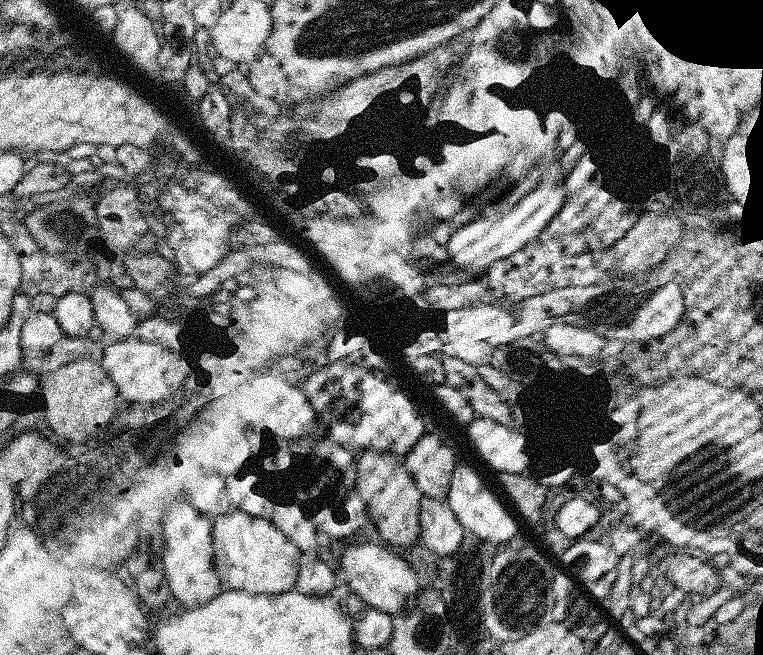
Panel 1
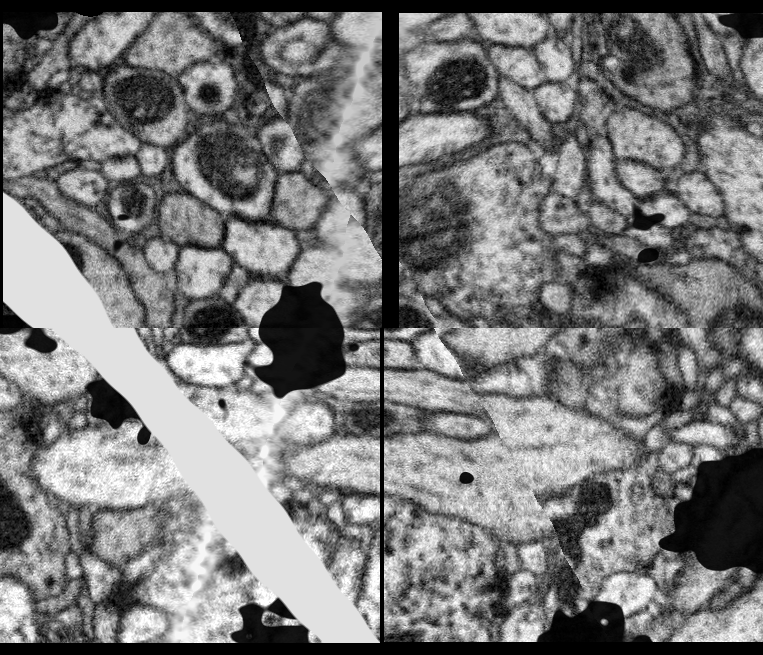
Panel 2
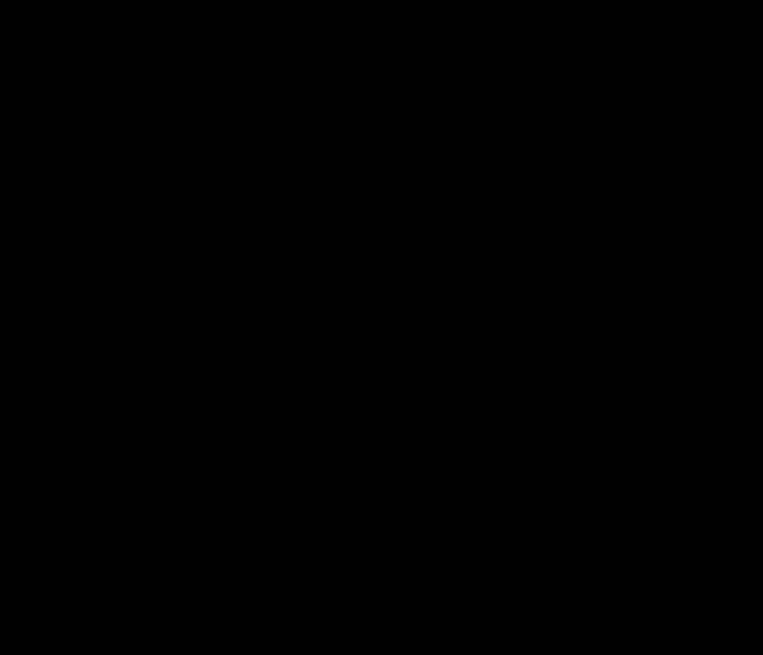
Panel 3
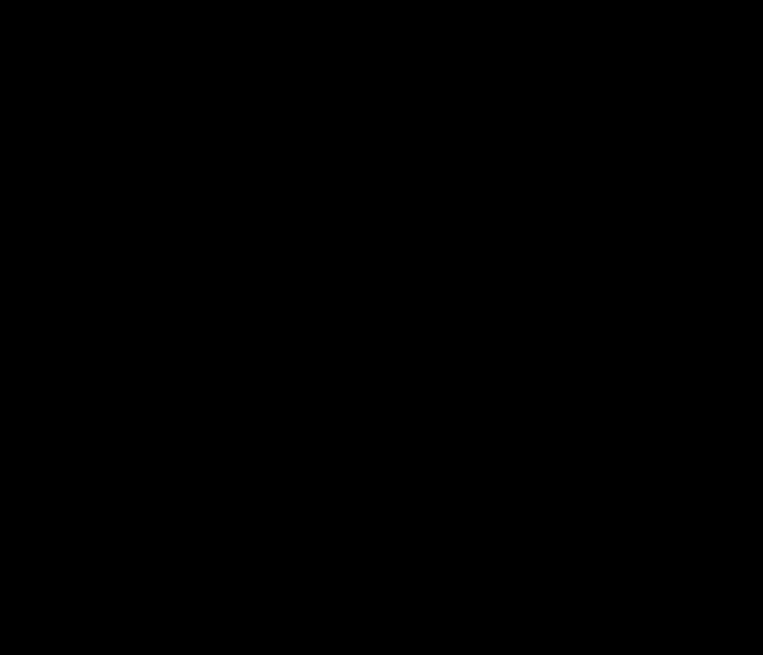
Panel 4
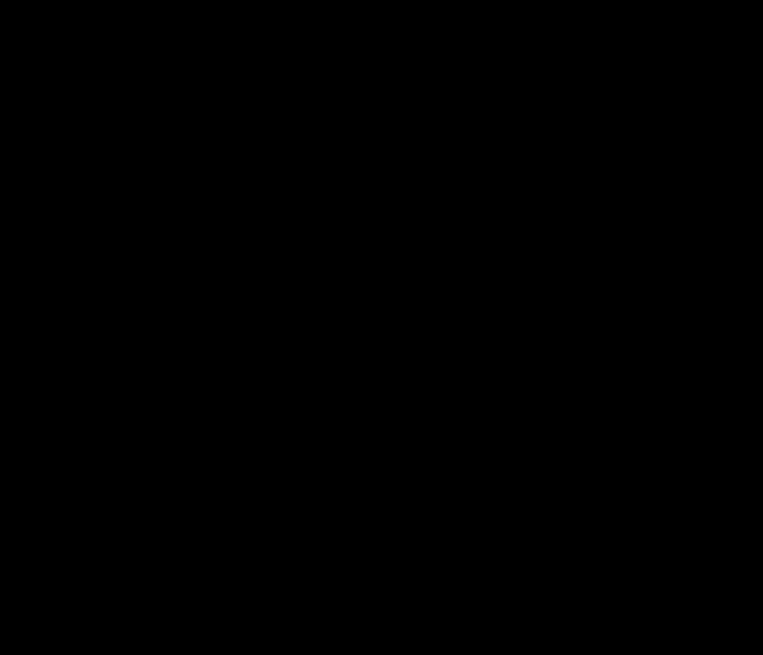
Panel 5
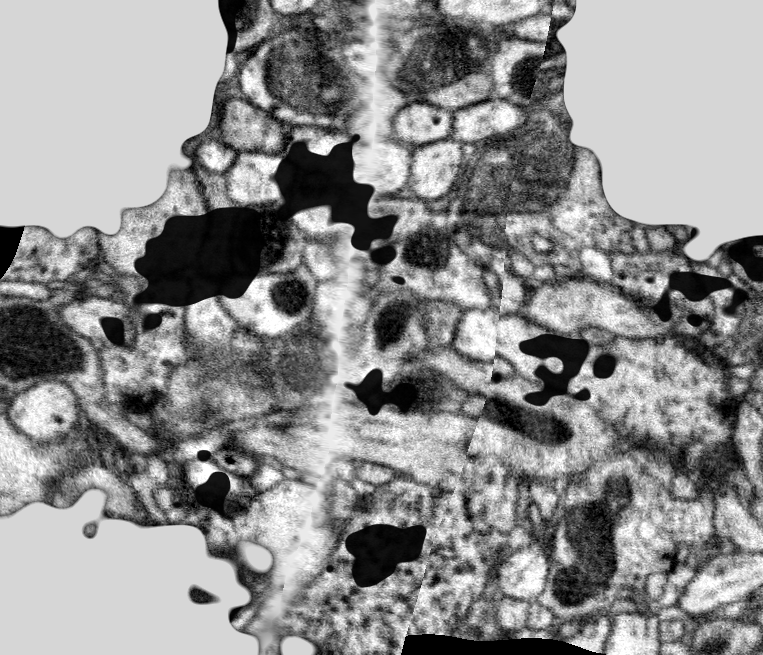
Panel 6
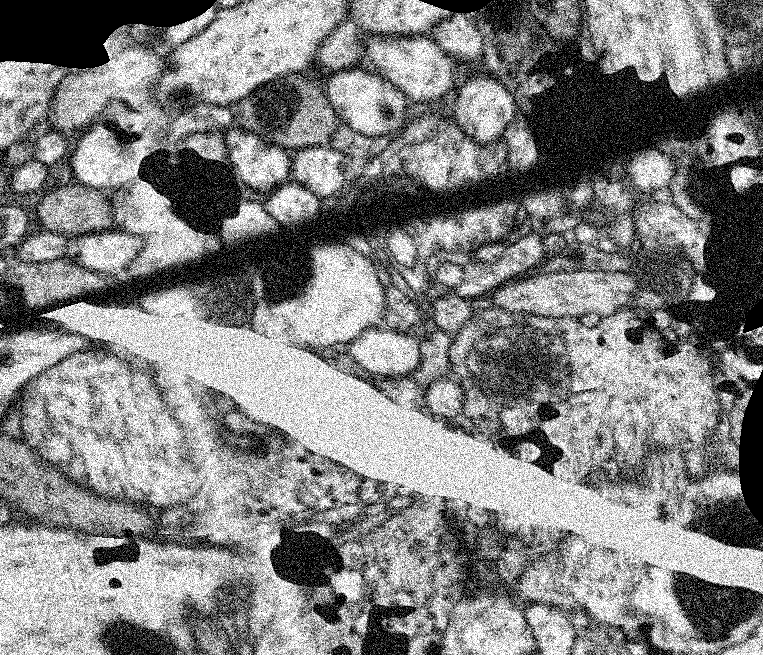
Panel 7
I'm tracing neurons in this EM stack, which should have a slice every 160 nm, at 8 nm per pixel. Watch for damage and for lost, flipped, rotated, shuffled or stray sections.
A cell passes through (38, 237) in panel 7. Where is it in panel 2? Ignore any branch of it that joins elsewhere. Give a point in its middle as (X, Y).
(162, 254)

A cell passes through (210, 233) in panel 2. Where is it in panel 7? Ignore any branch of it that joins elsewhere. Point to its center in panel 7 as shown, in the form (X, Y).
(73, 211)

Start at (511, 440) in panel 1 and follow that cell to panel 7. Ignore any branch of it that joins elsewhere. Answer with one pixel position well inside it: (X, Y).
(109, 252)

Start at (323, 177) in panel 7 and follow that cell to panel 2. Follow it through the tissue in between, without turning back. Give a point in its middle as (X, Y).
(414, 140)

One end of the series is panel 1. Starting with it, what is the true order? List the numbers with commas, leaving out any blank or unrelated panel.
1, 2, 6, 7

